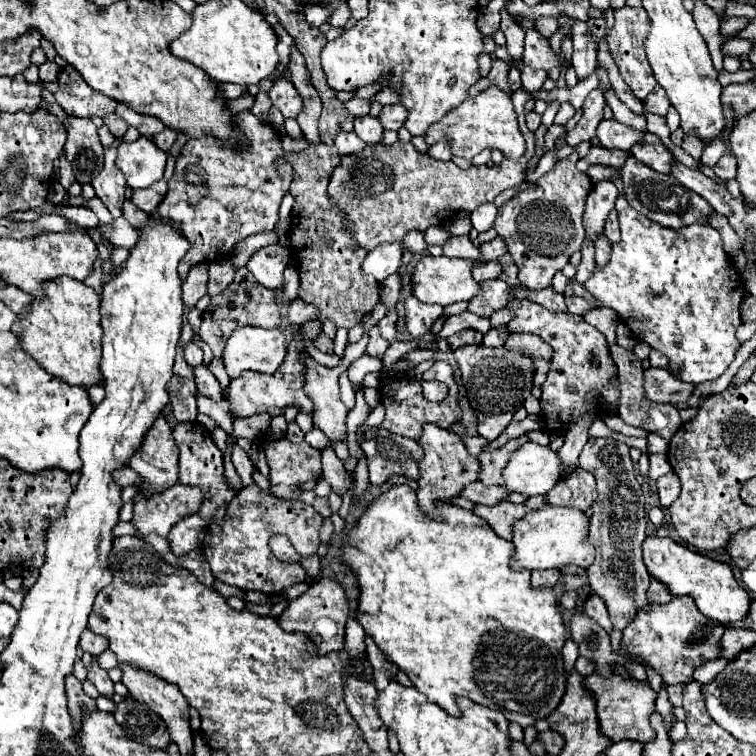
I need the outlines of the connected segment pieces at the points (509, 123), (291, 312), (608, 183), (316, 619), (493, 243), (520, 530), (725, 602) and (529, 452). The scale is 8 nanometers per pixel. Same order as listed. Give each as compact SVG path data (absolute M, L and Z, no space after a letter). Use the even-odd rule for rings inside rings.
M488 86L476 98L466 98L460 106L450 110L446 118L442 118L440 122L434 122L434 126L430 126L430 130L424 134L424 142L426 146L434 146L440 140L448 142L454 156L464 156L468 160L472 160L478 152L486 148L500 150L504 156L512 160L518 160L526 150L524 136L518 130L516 112L514 112L510 94L506 94L498 86Z
M300 298L288 302L288 312L286 312L286 318L290 324L304 324L308 322L310 318L316 316L316 308L314 306L308 306L306 302L302 302Z
M602 180L594 184L594 190L590 192L584 210L584 228L592 240L596 240L598 232L602 232L604 220L614 208L616 198L618 198L618 188L614 186L612 180Z
M320 578L314 584L310 584L310 588L302 596L298 596L296 600L290 600L288 608L278 618L278 624L284 626L284 630L304 632L306 638L314 642L316 654L328 654L334 650L342 650L346 620L348 620L348 602L342 586L336 580ZM298 602L306 602L306 608Z
M494 238L490 242L480 244L478 250L484 260L498 260L502 254L506 254L506 244L502 242L502 238Z
M544 506L532 510L526 518L514 522L512 544L514 554L510 558L512 570L534 570L534 568L560 568L564 564L588 566L594 560L594 546L588 542L588 520L586 514L574 508Z
M652 534L644 540L644 564L652 578L662 582L672 596L690 596L696 602L698 610L716 622L738 622L748 612L750 594L738 586L732 568L724 562L716 562L708 556L688 550L672 538L658 538Z
M526 442L508 460L502 470L504 486L510 492L520 492L524 496L546 494L560 478L562 464L554 450Z

